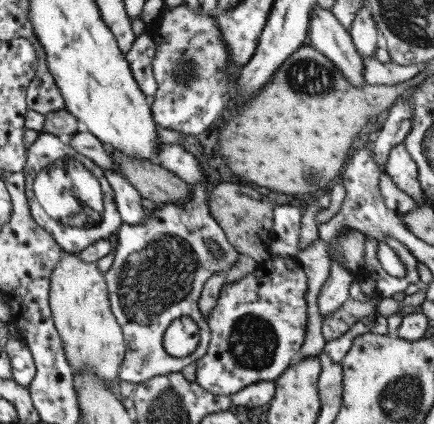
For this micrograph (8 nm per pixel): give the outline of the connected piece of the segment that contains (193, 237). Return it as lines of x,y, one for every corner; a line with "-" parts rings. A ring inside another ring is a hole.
202,167
202,172
204,172
204,179
200,181
200,183
196,183
196,185
190,185
190,199
186,204
182,206
178,206
177,204
164,204
158,205
158,208
154,208
147,212
147,215
143,221
136,226
130,226
122,223
115,233
116,235
116,247
114,247
114,259
112,260
112,264
110,268
103,274
104,284
106,285
106,291
108,291
108,301
110,311
112,315
115,317
118,325
120,326
123,341
125,342
125,355
122,363
120,363
120,369
118,369
118,377
122,381
128,381
130,383
140,383
146,381
148,379
152,379
152,377
156,377
156,375
166,375
166,373
176,373
176,371
181,371
183,367
186,367
188,363
191,361
196,361
202,359
207,353
207,346
210,340
210,332
208,331
207,320
202,318
202,314
200,314
200,310
198,310
198,302
197,298
199,297
199,293
203,289
203,284
206,282
206,279
213,275
214,273
225,273
229,270
233,264
238,260
238,253
230,246
230,243
225,239
223,232
220,230
220,226
218,226
214,219
209,215
209,209
207,207
207,201
209,199
209,192
206,187
208,187
208,173
205,173
204,167
-
206,241
216,242
216,245
220,246
220,251
222,252
222,256
216,258
212,253
210,253
210,249
206,247
-
180,316
188,316
195,320
196,325
198,326
198,343
195,351
192,355
184,357
184,358
172,358
170,355
167,355
164,352
164,349
161,345
162,334
168,324
174,320
174,318

